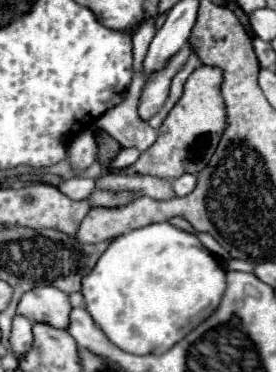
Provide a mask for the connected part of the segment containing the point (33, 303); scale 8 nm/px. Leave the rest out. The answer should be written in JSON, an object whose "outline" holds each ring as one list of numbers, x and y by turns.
{"outline":[[52,285,34,287,32,291,26,291,22,295,16,313,24,315,26,319,30,319,34,323,48,323,52,327,66,329,70,301,68,301,66,293,62,293,60,289,56,289]]}

